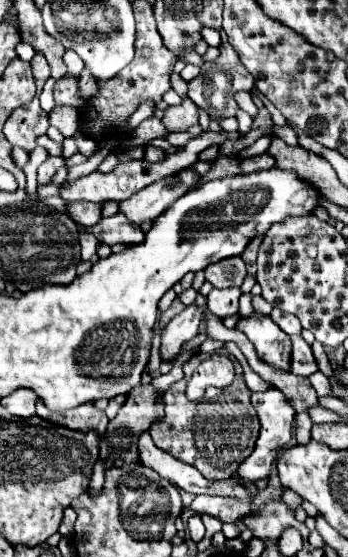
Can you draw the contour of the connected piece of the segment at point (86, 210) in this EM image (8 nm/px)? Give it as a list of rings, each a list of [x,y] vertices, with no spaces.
[[[68,203],[66,211],[82,227],[92,227],[102,217],[102,207],[90,203]]]

